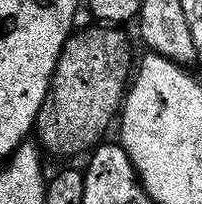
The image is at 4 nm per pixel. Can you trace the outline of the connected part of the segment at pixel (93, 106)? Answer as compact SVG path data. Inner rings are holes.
M93 25L87 30L75 29L66 39L34 122L37 145L47 155L70 158L73 154L85 155L93 150L107 137L106 129L123 105L132 78L130 42L122 31L125 29L117 25Z

